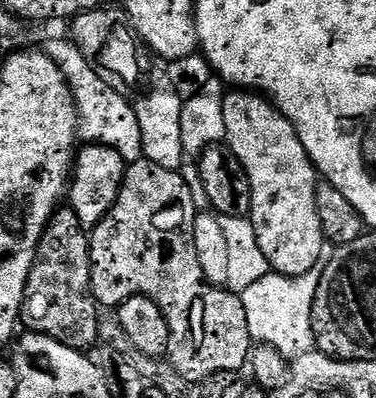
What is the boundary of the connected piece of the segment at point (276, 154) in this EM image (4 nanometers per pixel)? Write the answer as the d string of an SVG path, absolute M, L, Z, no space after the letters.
M235 88L224 93L224 118L226 145L237 156L237 160L245 168L247 179L251 185L251 213L249 219L256 230L257 244L265 254L270 269L285 277L299 277L314 271L320 265L321 250L325 243L321 216L317 216L317 171L311 157L305 152L293 124L275 103L264 98L258 92L248 92L243 88Z

